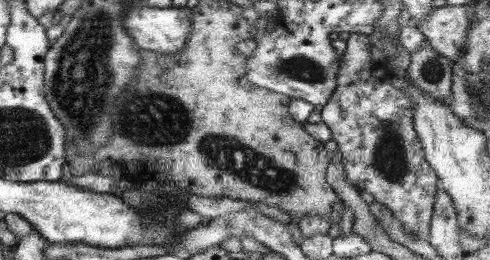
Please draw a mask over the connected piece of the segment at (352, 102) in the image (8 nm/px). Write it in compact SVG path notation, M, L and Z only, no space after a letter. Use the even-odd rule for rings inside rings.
M351 34L347 39L347 48L341 55L337 86L320 111L321 121L331 129L331 140L337 143L346 179L359 190L371 193L375 201L390 210L396 221L405 228L405 233L427 237L431 228L430 220L432 220L435 197L439 188L439 177L429 161L426 161L418 132L413 126L415 103L407 93L398 89L387 77L377 79L376 73L371 72L375 62L372 61L372 55L368 50L370 44L370 37L366 34Z

